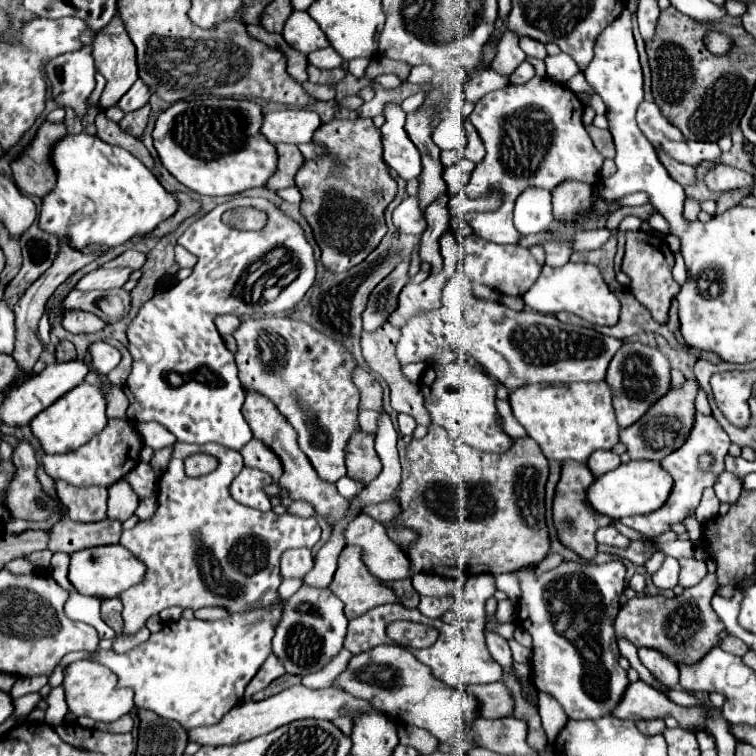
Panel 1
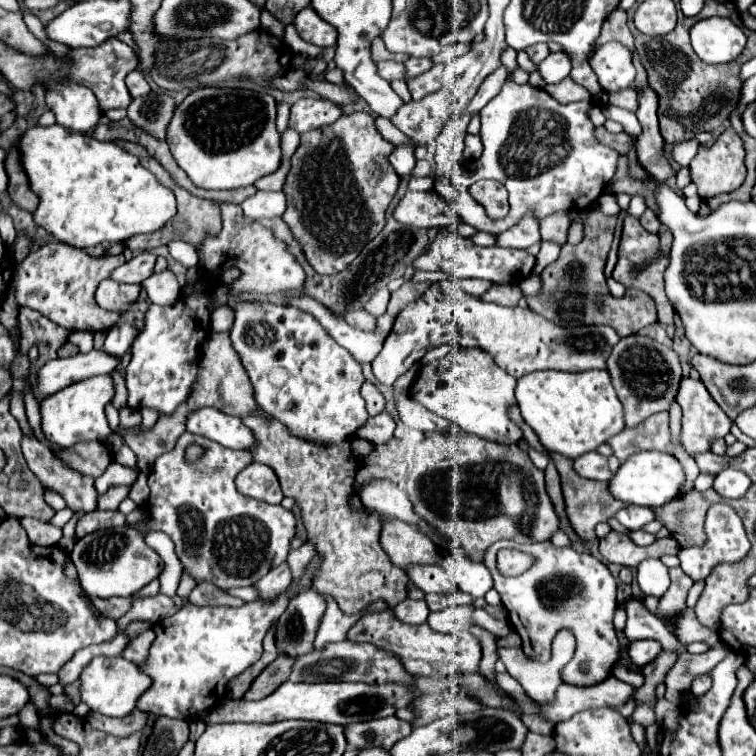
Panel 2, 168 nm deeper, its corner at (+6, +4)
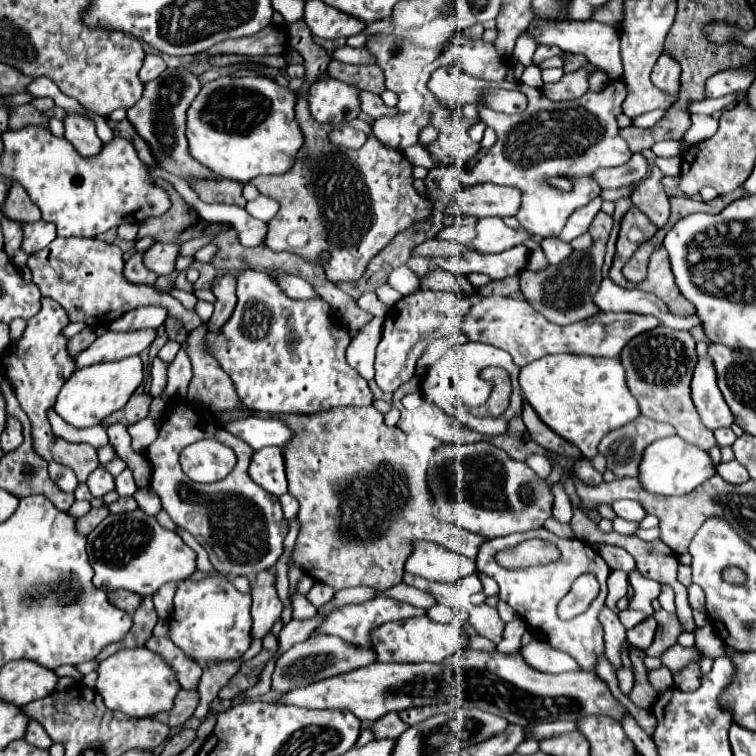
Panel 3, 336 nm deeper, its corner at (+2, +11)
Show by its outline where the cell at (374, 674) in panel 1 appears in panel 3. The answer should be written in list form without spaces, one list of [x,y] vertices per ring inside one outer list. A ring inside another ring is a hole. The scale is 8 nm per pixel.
[[[317,635],[309,637],[303,643],[293,645],[289,651],[285,651],[277,663],[271,677],[271,689],[277,693],[287,693],[295,687],[305,687],[315,681],[341,675],[345,671],[353,671],[359,667],[365,667],[375,661],[375,653],[371,649],[353,649],[353,645],[345,645],[339,641],[339,637],[333,635]]]

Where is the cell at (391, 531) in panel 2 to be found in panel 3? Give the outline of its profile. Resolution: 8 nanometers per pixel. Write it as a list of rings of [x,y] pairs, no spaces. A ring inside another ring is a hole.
[[[417,543],[413,555],[405,563],[405,571],[419,575],[431,583],[455,583],[475,573],[475,561],[433,543]],[[429,579],[429,580],[427,580]],[[440,581],[440,582],[435,582]],[[443,581],[443,582],[442,582]]]

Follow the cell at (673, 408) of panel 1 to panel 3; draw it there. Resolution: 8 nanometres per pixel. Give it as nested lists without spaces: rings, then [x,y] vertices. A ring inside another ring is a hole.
[[[637,417],[637,421],[607,433],[599,443],[599,453],[605,455],[607,469],[611,469],[615,477],[637,477],[645,447],[669,435],[675,435],[671,425]]]

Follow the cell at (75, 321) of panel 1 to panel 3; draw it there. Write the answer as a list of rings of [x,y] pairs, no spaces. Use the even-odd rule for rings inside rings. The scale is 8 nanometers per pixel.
[[[57,237],[45,249],[29,255],[27,267],[31,269],[31,281],[41,289],[43,297],[55,299],[69,315],[71,321],[85,321],[93,327],[105,327],[129,309],[141,305],[165,305],[169,315],[183,321],[187,333],[203,325],[195,311],[185,309],[177,299],[167,293],[157,293],[149,285],[131,285],[123,277],[123,251],[99,239],[77,239]]]

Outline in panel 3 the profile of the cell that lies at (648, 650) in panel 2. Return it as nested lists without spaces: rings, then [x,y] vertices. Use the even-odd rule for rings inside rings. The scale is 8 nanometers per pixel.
[[[647,617],[637,627],[627,631],[627,641],[637,649],[647,649],[651,645],[651,641],[653,641],[655,629],[657,629],[657,623],[653,621],[653,617]]]

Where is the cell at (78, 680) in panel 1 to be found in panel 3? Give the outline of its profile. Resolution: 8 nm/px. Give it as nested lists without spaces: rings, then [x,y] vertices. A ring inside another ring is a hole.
[[[147,647],[121,649],[115,655],[101,661],[99,679],[95,689],[101,693],[105,705],[113,711],[123,711],[129,717],[151,717],[161,711],[171,711],[173,699],[181,685],[175,677],[175,669],[155,651]]]

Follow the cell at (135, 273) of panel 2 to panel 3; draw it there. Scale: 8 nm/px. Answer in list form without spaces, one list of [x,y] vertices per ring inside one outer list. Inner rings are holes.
[[[155,243],[145,253],[145,265],[153,269],[157,275],[169,275],[175,271],[175,261],[179,257],[181,243]]]

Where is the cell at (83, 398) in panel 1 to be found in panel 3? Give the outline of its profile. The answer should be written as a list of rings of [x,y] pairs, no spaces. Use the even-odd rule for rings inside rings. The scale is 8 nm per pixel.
[[[137,355],[129,359],[121,359],[121,361],[105,361],[105,363],[77,369],[69,377],[69,381],[65,381],[55,403],[55,411],[67,423],[79,429],[99,425],[105,417],[109,417],[111,413],[127,405],[127,401],[131,399],[135,389],[141,385],[141,381],[143,381],[143,363]]]

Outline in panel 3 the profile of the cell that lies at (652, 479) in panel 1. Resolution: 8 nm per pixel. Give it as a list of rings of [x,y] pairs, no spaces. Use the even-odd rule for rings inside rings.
[[[679,435],[673,437],[665,437],[661,441],[655,441],[653,445],[649,445],[645,449],[645,457],[641,461],[641,483],[645,489],[649,489],[649,493],[657,493],[657,495],[667,495],[667,493],[691,493],[695,487],[699,487],[703,481],[707,481],[709,477],[713,477],[715,465],[709,457],[707,451],[699,449],[693,443],[683,441]]]

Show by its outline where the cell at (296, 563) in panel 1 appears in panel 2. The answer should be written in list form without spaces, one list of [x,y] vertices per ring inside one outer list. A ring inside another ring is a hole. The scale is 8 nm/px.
[[[281,562],[279,566],[271,568],[271,572],[267,572],[267,576],[263,576],[255,588],[259,590],[259,598],[275,598],[277,594],[281,594],[289,584],[291,584],[293,576],[291,576],[291,568],[287,562]]]

